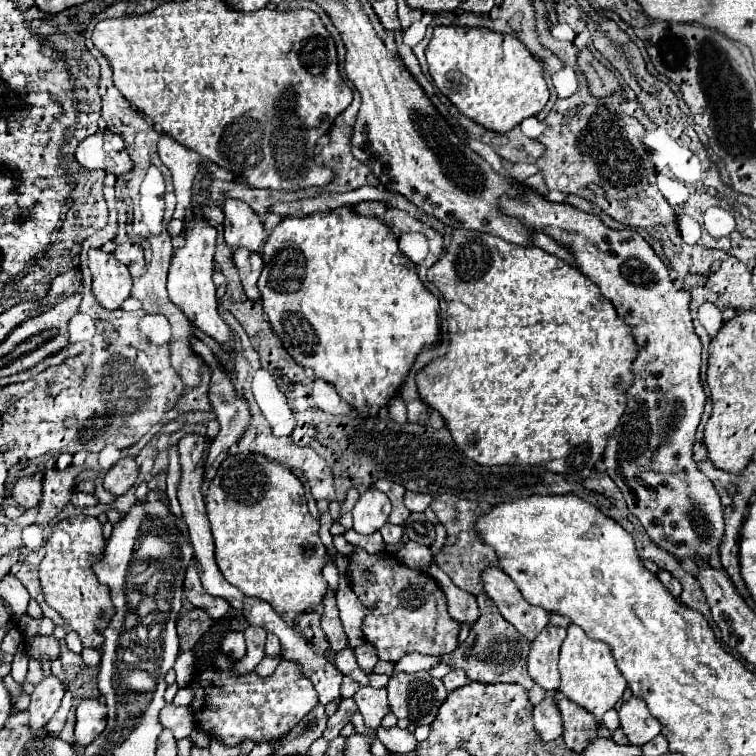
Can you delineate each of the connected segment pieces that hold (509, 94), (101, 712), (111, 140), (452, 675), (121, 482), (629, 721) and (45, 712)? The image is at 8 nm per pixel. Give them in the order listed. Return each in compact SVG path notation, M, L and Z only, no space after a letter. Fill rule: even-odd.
M436 27L426 47L426 61L436 87L462 115L484 129L506 133L526 117L538 115L548 103L548 87L542 77L540 61L512 35L488 29Z
M84 699L76 707L76 743L90 745L106 727L106 705L98 699Z
M108 129L86 137L76 149L76 159L86 169L102 169L112 175L128 173L132 167L132 161L124 149L124 141L120 135L114 135Z
M452 669L442 681L444 681L444 687L448 691L454 691L458 687L464 687L468 683L468 677L466 677L466 673L462 669Z
M124 455L106 475L104 475L104 489L110 491L112 495L122 495L126 493L138 479L138 463L134 461L134 457Z
M632 695L620 707L618 715L620 715L620 727L624 729L628 741L632 745L638 745L638 747L642 747L644 743L648 743L662 729L660 721L650 715L646 703L640 697L636 697L636 695Z
M54 675L46 677L40 685L36 685L32 693L32 703L28 709L30 729L42 729L52 719L52 715L58 711L62 697L64 697L64 687Z

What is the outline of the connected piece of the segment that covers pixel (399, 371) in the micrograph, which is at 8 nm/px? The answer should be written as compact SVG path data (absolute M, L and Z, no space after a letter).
M340 207L340 209L334 209L330 213L316 213L316 215L308 215L308 217L284 217L284 221L280 225L276 225L276 229L270 233L268 241L264 243L264 269L262 269L262 275L258 279L258 287L262 293L262 305L264 305L264 311L270 319L270 325L276 331L276 335L280 337L280 341L282 341L284 349L290 353L290 357L298 365L312 369L316 379L322 379L322 381L334 385L340 399L346 401L352 409L356 409L362 417L374 417L380 413L382 407L388 407L388 403L400 393L400 389L402 389L416 357L420 355L420 351L426 345L438 343L438 327L440 327L440 323L438 323L438 313L440 313L438 299L418 279L416 265L410 263L404 257L404 253L398 249L396 233L388 225L384 225L380 219L358 217L358 213L352 211L352 207Z

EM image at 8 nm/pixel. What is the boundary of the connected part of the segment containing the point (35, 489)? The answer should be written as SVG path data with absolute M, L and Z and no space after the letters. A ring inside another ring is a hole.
M22 477L14 485L14 499L24 509L38 507L42 501L42 485L34 477Z

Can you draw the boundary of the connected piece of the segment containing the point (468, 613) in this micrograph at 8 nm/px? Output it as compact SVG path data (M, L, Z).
M436 565L428 567L426 573L430 573L438 581L440 589L444 591L446 601L448 601L450 617L456 619L458 623L466 623L466 625L472 627L474 621L478 621L478 617L480 617L480 611L478 611L478 605L476 605L476 597L472 593L466 593L466 591L458 589L450 581L450 577L440 567L436 567Z

